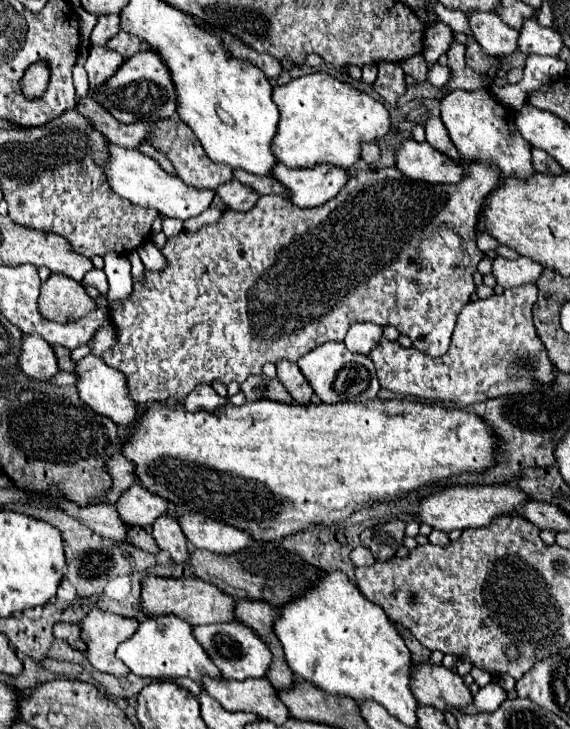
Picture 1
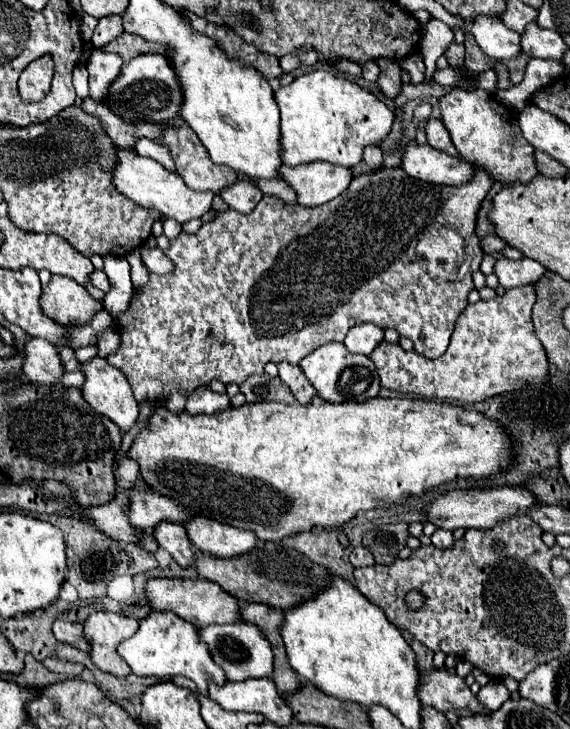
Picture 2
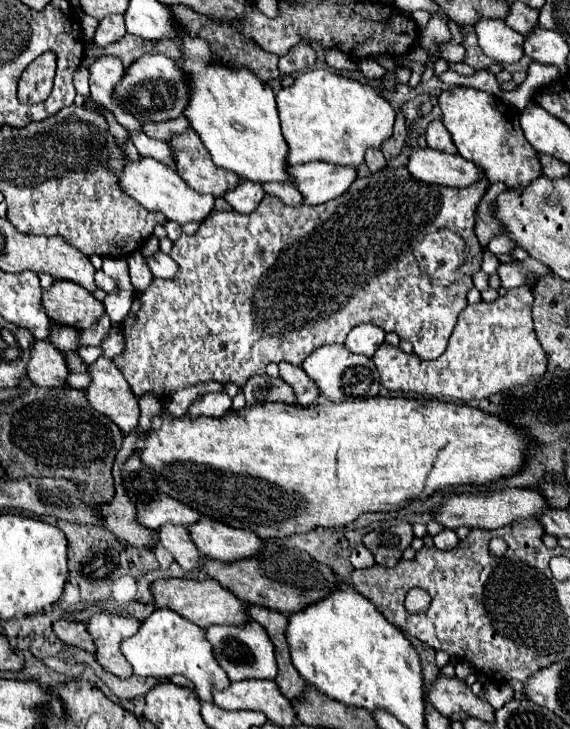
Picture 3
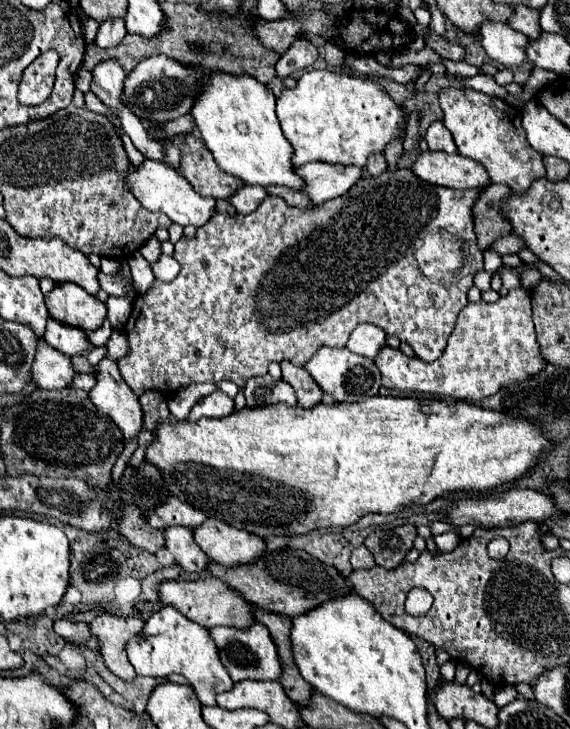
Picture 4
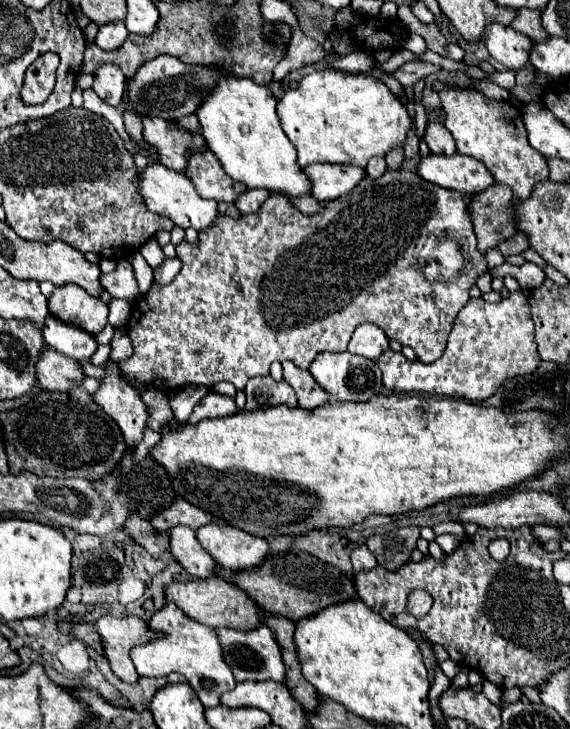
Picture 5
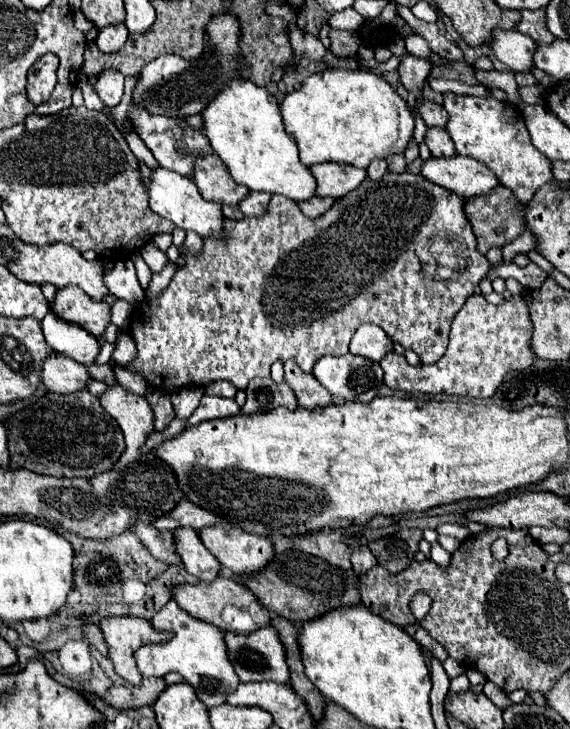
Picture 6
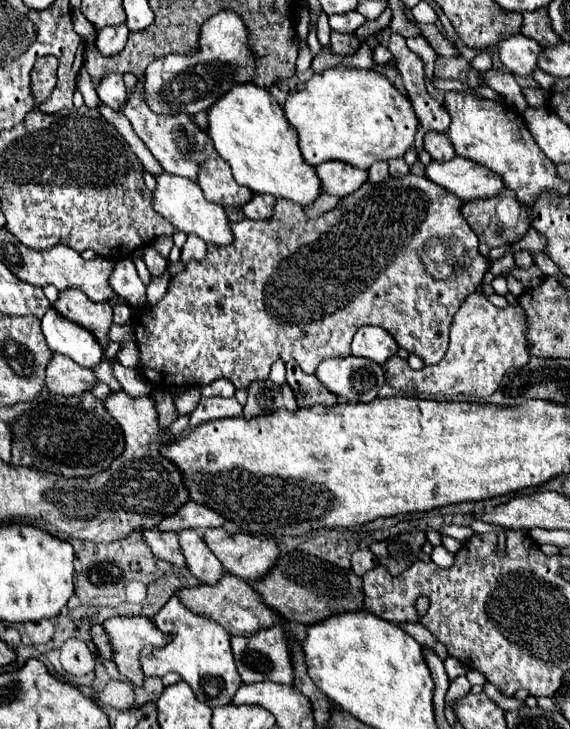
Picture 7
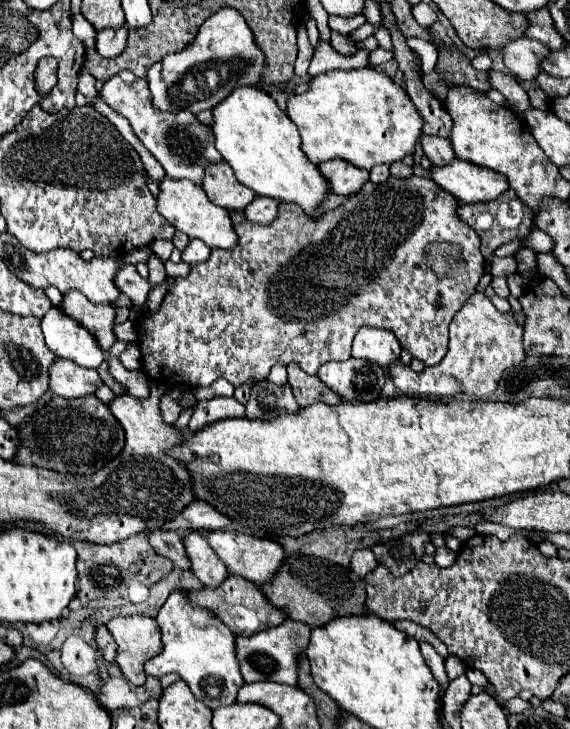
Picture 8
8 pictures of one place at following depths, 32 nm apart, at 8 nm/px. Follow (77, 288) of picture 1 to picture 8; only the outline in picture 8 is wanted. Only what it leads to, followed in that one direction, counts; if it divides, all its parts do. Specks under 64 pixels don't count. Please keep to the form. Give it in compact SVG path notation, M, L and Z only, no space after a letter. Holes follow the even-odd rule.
M72 290L64 294L60 308L64 310L64 314L80 322L96 338L104 352L108 352L118 340L114 334L116 310L112 308L112 304L92 304L84 294Z

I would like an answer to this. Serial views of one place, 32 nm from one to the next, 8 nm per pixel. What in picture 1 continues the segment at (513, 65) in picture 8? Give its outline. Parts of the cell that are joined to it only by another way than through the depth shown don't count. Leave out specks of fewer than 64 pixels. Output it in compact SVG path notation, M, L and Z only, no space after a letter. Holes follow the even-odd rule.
M472 12L468 16L472 34L482 50L494 58L506 58L518 50L518 32L506 26L494 12Z

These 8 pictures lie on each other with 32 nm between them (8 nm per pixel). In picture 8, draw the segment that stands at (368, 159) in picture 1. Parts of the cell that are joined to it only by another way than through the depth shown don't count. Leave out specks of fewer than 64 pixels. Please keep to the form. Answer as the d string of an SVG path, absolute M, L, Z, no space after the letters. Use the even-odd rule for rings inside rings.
M386 164L374 166L374 168L370 170L370 180L372 180L374 184L382 184L382 182L386 182L388 176L390 176L390 166L386 166Z

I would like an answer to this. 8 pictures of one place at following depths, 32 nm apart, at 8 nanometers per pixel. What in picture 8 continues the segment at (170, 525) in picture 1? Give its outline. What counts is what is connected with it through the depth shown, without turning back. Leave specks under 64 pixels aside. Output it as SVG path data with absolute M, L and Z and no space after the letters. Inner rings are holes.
M190 532L184 538L184 544L192 562L192 572L198 576L198 580L208 588L218 588L222 580L228 578L228 568L216 556L206 538L200 532Z

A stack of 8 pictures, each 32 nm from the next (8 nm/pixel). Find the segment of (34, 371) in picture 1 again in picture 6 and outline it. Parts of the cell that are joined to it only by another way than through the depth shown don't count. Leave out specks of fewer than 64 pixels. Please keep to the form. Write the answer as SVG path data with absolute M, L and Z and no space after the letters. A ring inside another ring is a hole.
M52 352L46 362L42 364L44 372L44 386L50 392L58 394L72 394L78 390L86 390L88 382L92 380L86 366L76 364L76 360L70 360L68 356L60 356L58 352Z

